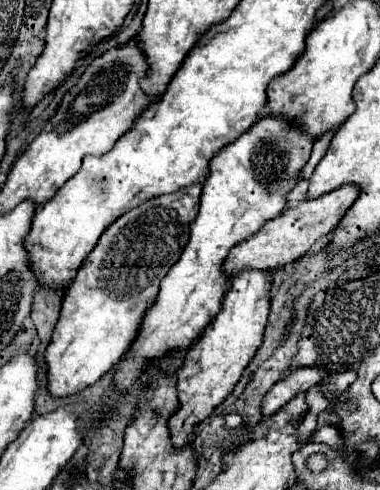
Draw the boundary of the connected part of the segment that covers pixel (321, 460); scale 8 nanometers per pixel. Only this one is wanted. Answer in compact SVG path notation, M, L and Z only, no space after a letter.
M312 454L312 456L306 460L306 466L308 466L310 472L318 474L318 472L322 472L324 468L328 468L328 458L326 458L326 454Z

